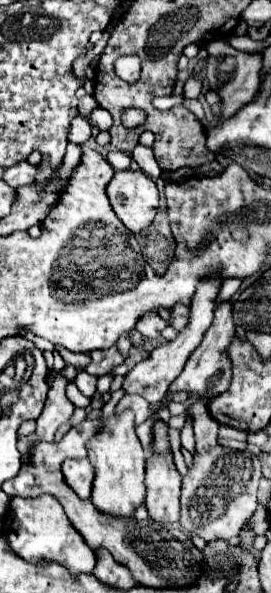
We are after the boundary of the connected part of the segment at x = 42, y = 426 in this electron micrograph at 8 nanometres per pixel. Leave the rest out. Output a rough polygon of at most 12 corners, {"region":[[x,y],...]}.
{"region":[[64,369],[54,377],[38,431],[19,437],[17,449],[26,459],[32,441],[54,441],[74,405],[66,397]]}

